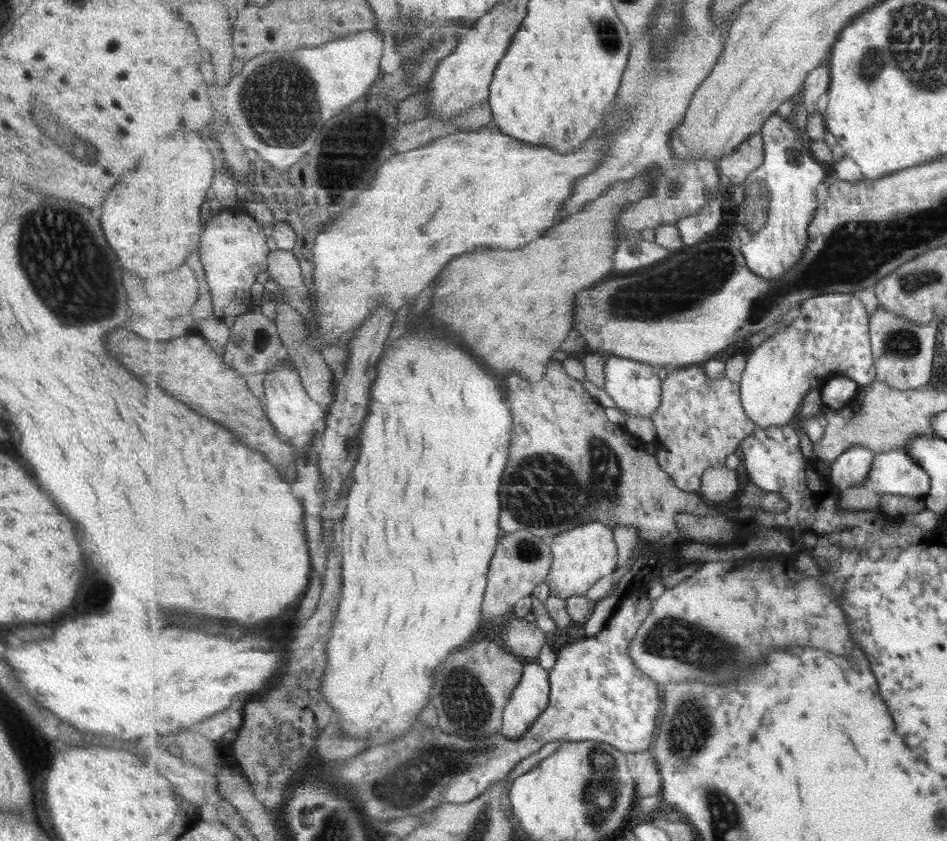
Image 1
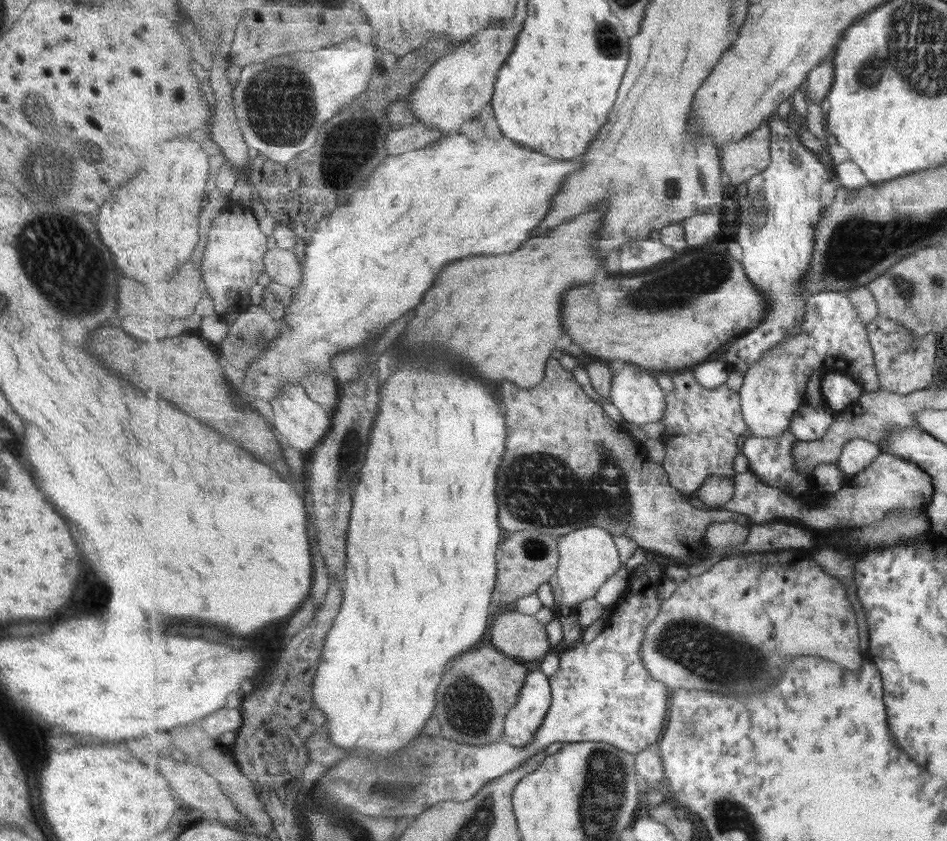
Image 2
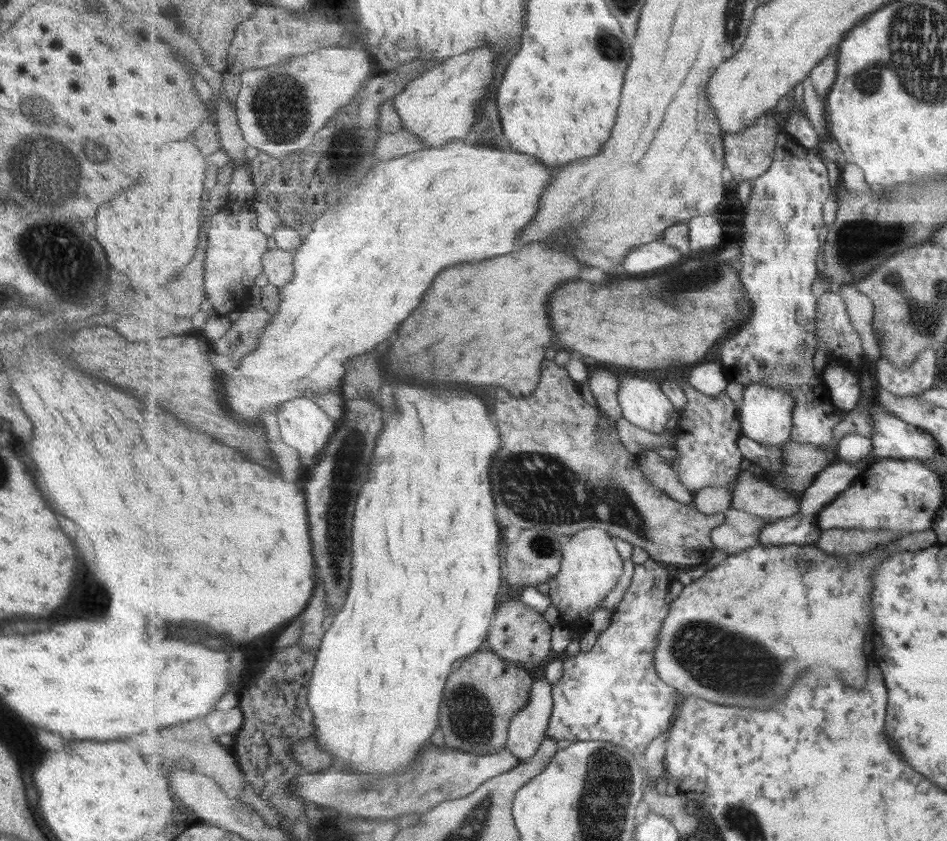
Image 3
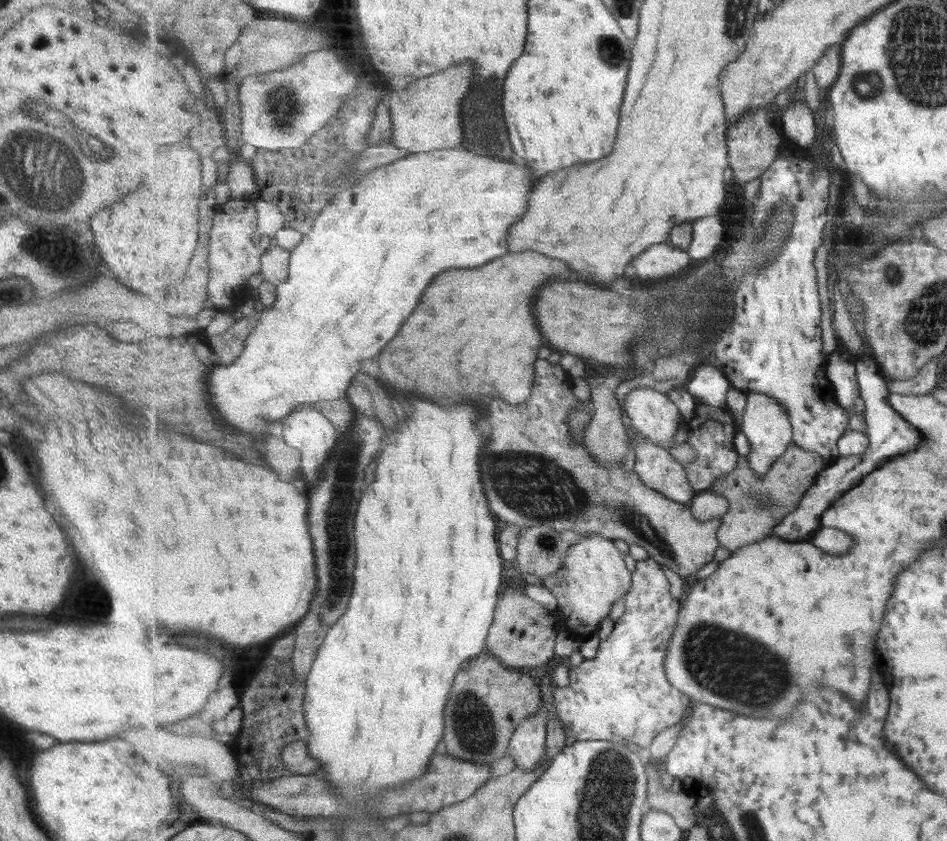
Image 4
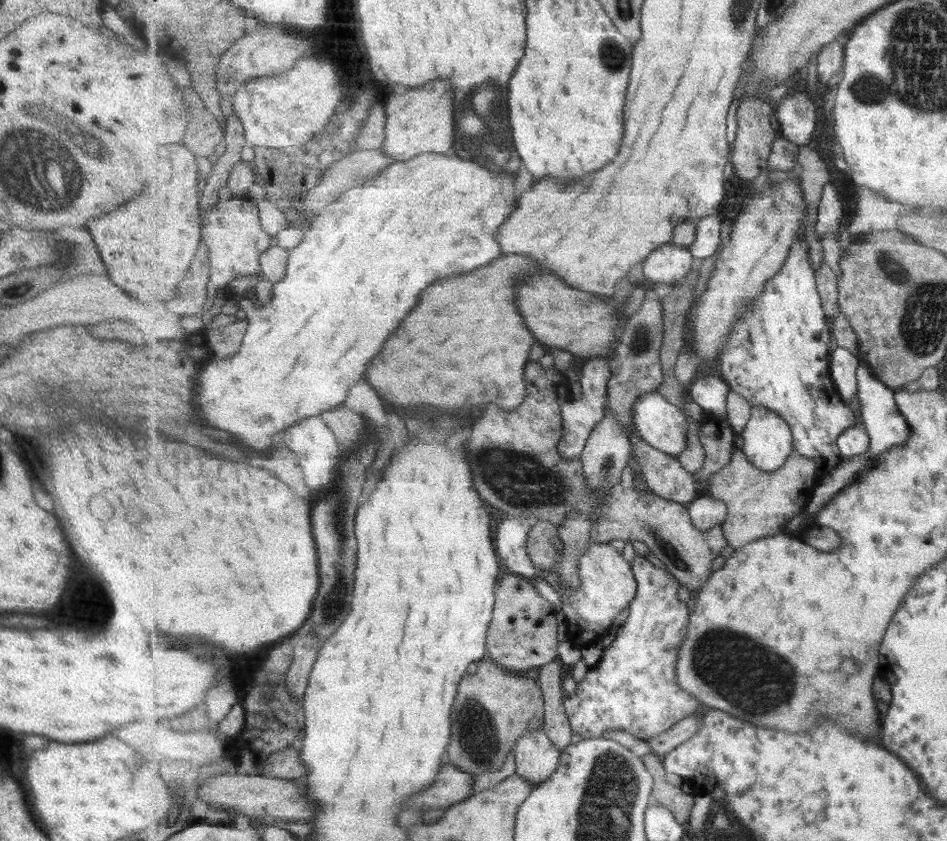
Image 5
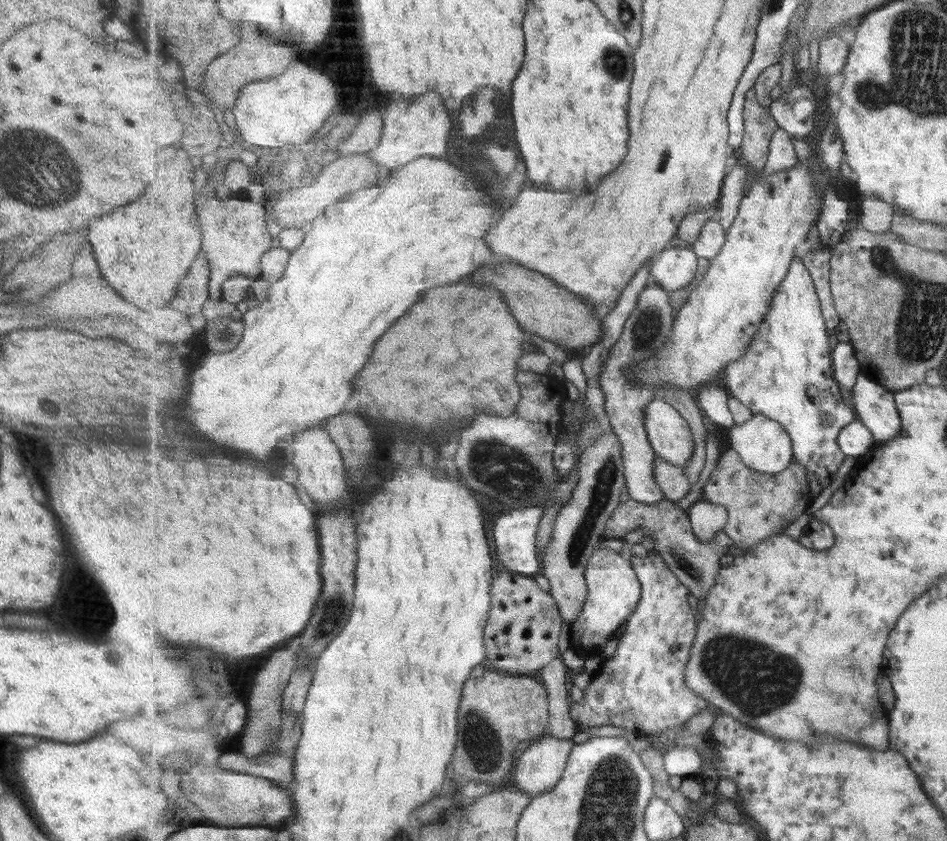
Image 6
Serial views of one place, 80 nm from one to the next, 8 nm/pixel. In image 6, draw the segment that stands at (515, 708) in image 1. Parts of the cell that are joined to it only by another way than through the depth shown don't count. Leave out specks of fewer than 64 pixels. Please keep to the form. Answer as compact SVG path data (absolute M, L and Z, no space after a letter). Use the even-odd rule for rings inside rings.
M551 734L539 741L532 742L519 756L518 763L514 767L514 782L516 783L516 787L520 788L523 792L531 794L530 797L532 799L537 794L553 790L559 784L567 768L573 746L575 746L575 743L572 740L555 738Z

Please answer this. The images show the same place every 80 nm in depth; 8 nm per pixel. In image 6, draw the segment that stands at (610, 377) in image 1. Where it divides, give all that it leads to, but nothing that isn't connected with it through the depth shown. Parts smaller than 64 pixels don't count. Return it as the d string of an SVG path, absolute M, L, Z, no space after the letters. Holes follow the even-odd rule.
M656 398L646 408L646 429L658 456L685 470L695 450L687 420L671 404Z

